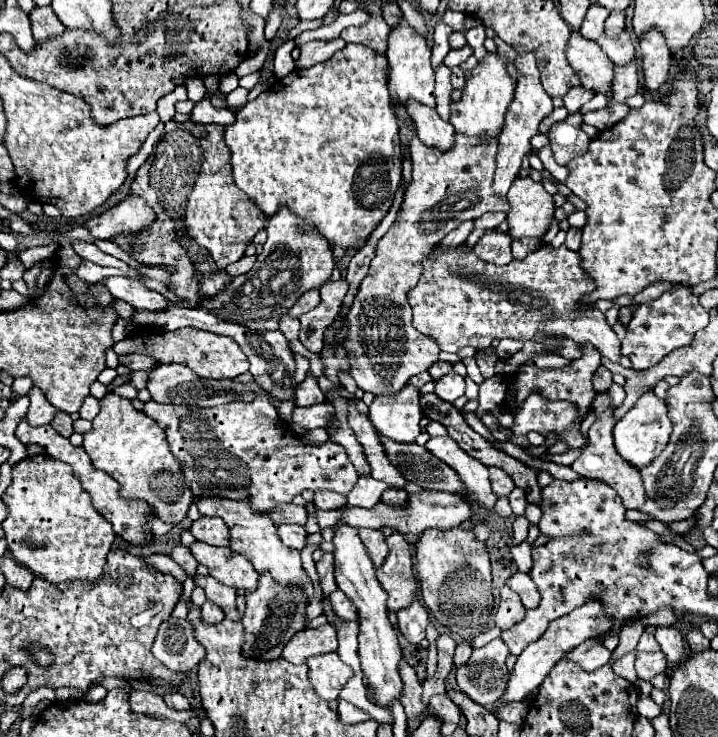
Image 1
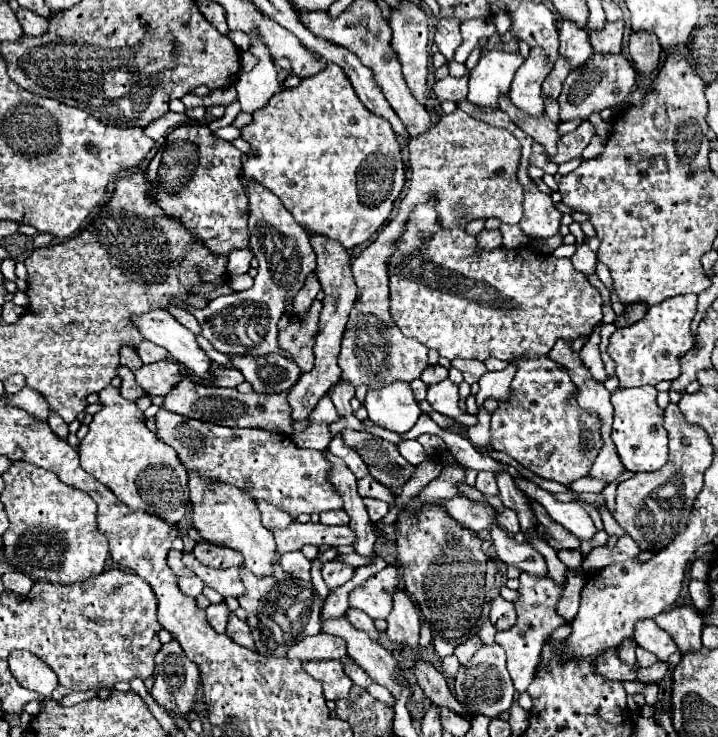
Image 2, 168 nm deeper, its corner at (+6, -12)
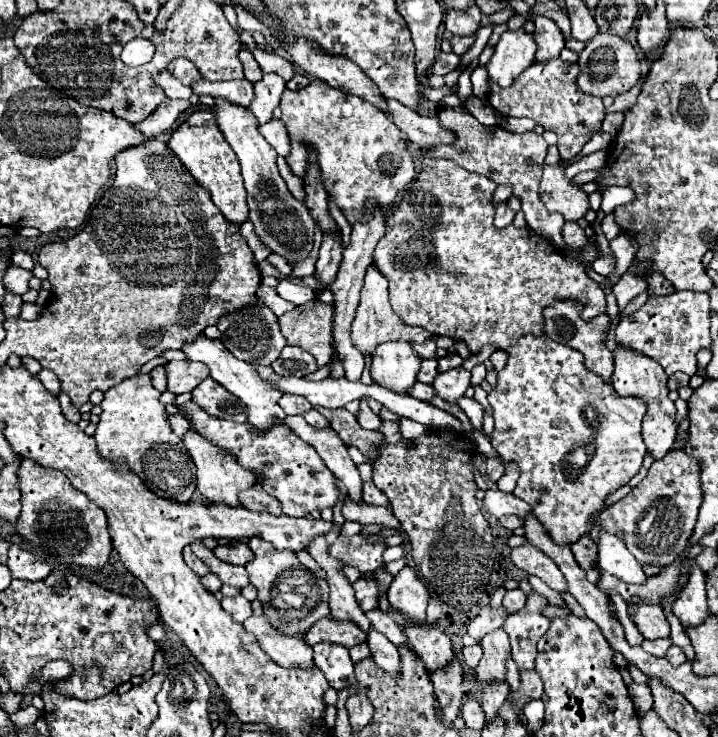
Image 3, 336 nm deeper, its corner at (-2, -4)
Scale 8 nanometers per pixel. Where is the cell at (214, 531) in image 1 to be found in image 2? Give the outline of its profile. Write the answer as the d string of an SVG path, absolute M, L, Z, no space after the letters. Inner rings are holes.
M200 540L194 546L194 556L196 556L196 560L200 560L204 566L210 566L210 568L232 568L232 566L242 564L242 556L238 550L232 550L226 546L216 546L216 544L210 544L204 540Z

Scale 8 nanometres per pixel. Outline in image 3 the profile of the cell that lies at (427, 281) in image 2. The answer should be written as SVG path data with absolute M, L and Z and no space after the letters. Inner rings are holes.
M424 152L420 156L420 166L418 166L418 174L412 180L412 184L402 192L400 202L396 204L394 212L388 214L388 226L386 226L386 236L380 238L380 242L376 244L374 250L374 264L390 282L390 304L396 310L396 314L410 326L422 326L428 332L436 334L436 336L450 336L454 340L462 340L468 344L470 352L476 354L484 344L496 344L500 350L506 350L508 346L516 344L516 340L522 334L534 334L534 336L542 336L542 326L544 326L544 318L542 318L542 310L552 304L554 300L580 300L584 302L584 310L582 310L582 318L584 320L592 320L594 316L598 316L600 312L606 312L606 296L600 290L600 286L590 280L586 276L586 268L576 262L576 260L568 260L562 252L556 252L552 248L552 244L548 244L548 240L544 240L540 234L532 232L528 226L526 228L516 228L514 224L498 230L494 228L492 220L494 220L494 210L492 210L492 196L494 196L494 188L496 184L492 184L492 180L488 180L486 176L468 172L464 168L460 168L456 162L452 160L444 160L444 158L432 158L430 152Z

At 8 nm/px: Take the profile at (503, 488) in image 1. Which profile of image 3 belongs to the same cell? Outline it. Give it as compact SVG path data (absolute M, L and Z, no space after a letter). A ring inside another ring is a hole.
M488 458L486 460L486 472L494 482L498 482L502 478L502 474L504 474L504 464L498 458Z

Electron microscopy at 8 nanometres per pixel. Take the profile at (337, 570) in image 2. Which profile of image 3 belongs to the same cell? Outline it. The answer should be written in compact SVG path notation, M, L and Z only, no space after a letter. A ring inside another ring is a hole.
M352 536L352 538L338 538L330 546L330 554L342 560L346 566L354 566L360 572L374 572L382 566L382 552L388 548L384 540L368 542L366 536Z

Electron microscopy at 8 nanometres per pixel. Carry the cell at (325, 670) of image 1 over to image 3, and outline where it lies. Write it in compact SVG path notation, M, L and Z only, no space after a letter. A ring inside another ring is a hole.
M320 642L314 646L314 664L324 672L330 688L342 690L356 682L354 678L354 662L338 644Z

